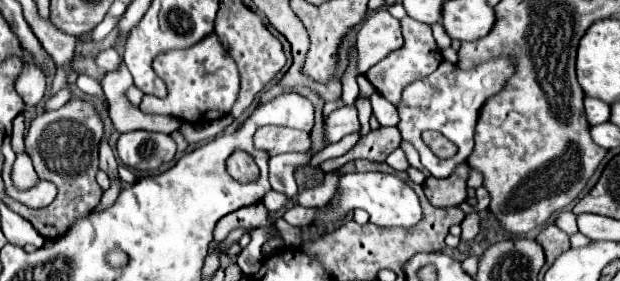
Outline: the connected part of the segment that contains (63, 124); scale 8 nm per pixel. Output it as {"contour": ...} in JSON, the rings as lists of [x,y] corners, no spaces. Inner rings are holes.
{"contour":[[[71,98],[59,110],[39,114],[25,136],[25,150],[33,160],[33,166],[39,178],[51,180],[57,184],[57,198],[41,210],[31,210],[25,206],[25,218],[35,226],[35,230],[53,240],[69,230],[75,218],[89,214],[101,200],[103,190],[95,182],[95,174],[99,170],[99,142],[103,136],[103,120],[93,102]],[[67,188],[67,202],[65,202]]]}

